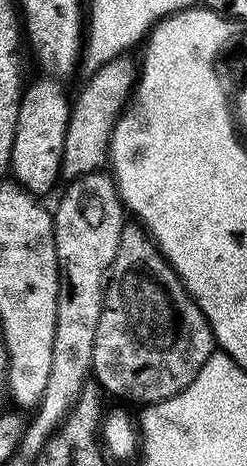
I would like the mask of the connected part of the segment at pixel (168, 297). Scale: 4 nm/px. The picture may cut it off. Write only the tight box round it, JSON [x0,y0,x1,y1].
[91,222,215,406]

